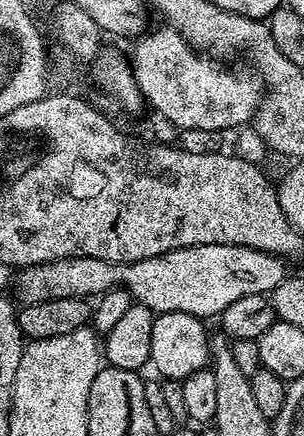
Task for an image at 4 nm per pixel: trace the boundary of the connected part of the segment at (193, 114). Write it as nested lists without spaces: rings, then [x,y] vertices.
[[[162,26],[152,32],[146,31],[136,41],[131,51],[131,63],[135,82],[141,91],[141,99],[149,104],[165,120],[174,124],[174,129],[190,128],[191,130],[211,130],[224,134],[228,128],[240,129],[252,121],[261,106],[263,85],[256,71],[236,72],[233,68],[220,68],[218,61],[208,54],[202,54],[196,48],[190,48],[185,39],[175,29]]]

